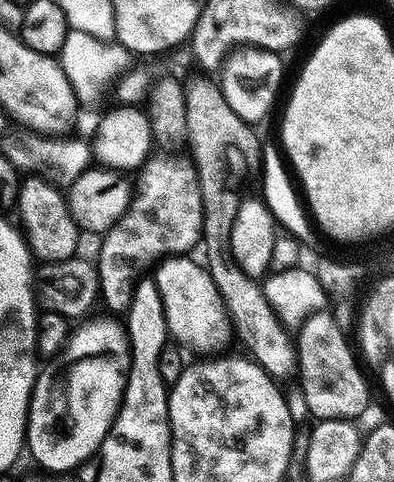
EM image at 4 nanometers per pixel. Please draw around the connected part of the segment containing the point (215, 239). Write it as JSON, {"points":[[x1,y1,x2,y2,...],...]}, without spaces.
{"points":[[197,82,186,87,186,118,187,118,187,134,189,135,188,151,193,151,191,164,196,169,199,194,202,198,202,230,201,240,203,248,205,246,204,267,208,268,211,278,215,282,215,286,219,290,219,294,223,298,225,308,229,311,229,321,233,324,233,331,236,339,245,343,244,351,248,353,252,359,256,360,258,366,272,376,277,382,283,381,284,376,294,375,297,372,297,349,295,347,294,337,290,330,276,316,275,310,268,304,265,297,263,287,256,279,248,276,233,260,231,248,231,230,235,223,235,216,239,212,242,202,242,193,237,191,245,184,245,179,249,176,249,171,253,167,258,167,259,161,262,159,262,141,257,141,254,129,247,121,239,118,239,114,235,114,235,110,231,110,231,106,227,106,227,98,222,94,220,87,207,84,205,82]]}

